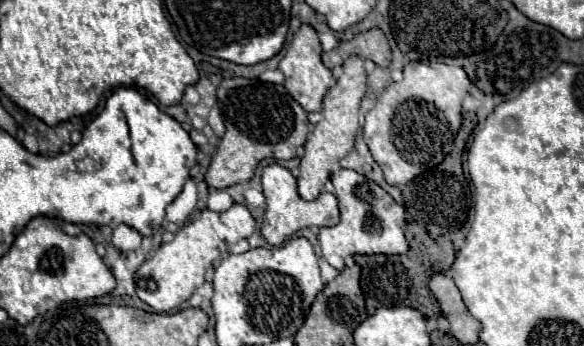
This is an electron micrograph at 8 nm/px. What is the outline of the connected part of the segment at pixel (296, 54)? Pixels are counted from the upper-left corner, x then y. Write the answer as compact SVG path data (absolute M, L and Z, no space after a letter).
M303 25L303 27L295 33L293 43L287 47L285 57L283 57L281 63L279 63L279 69L281 69L283 75L285 75L285 89L289 91L289 95L293 95L293 99L297 99L297 103L301 103L301 107L303 107L307 113L321 111L323 97L325 97L325 93L327 93L327 91L333 87L333 83L335 83L331 71L321 63L321 53L323 53L323 49L321 49L317 31L315 31L311 25Z

